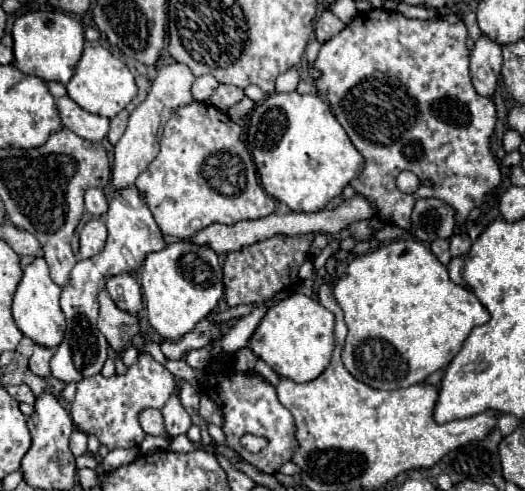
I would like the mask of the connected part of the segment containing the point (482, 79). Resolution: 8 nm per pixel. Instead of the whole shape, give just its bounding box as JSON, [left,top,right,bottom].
[471,36,501,96]

